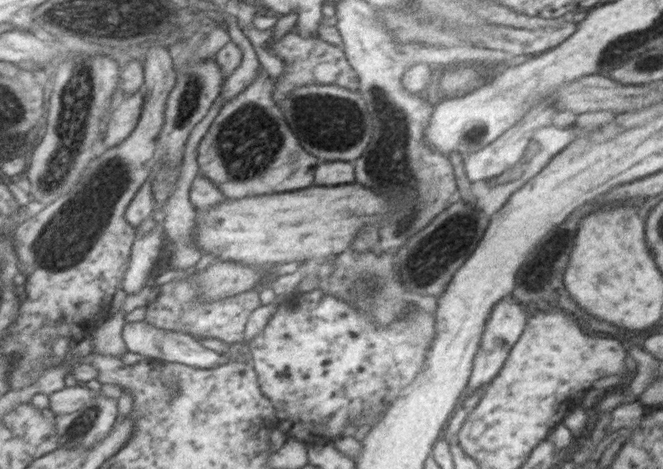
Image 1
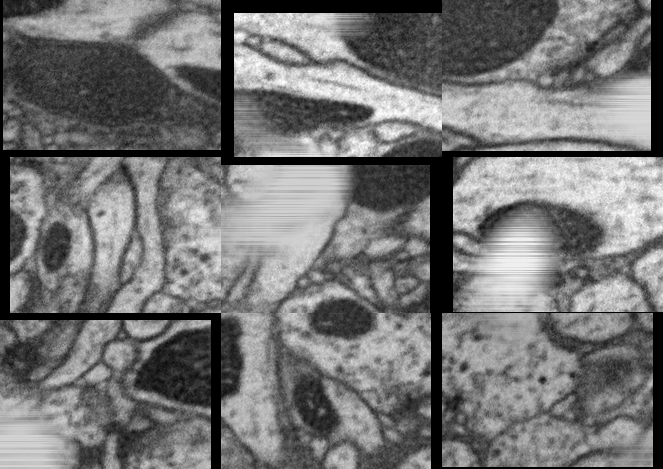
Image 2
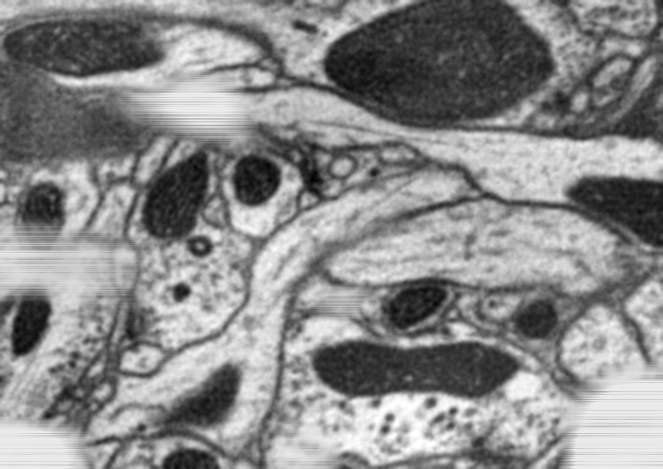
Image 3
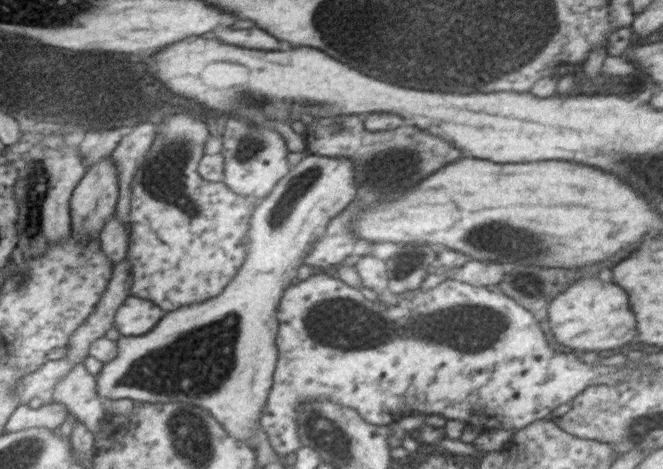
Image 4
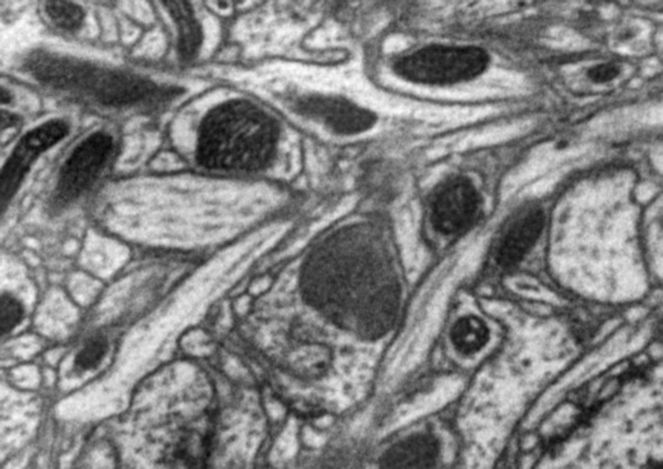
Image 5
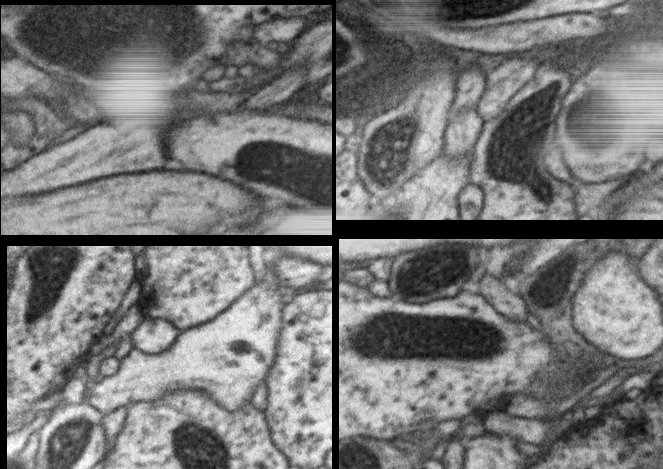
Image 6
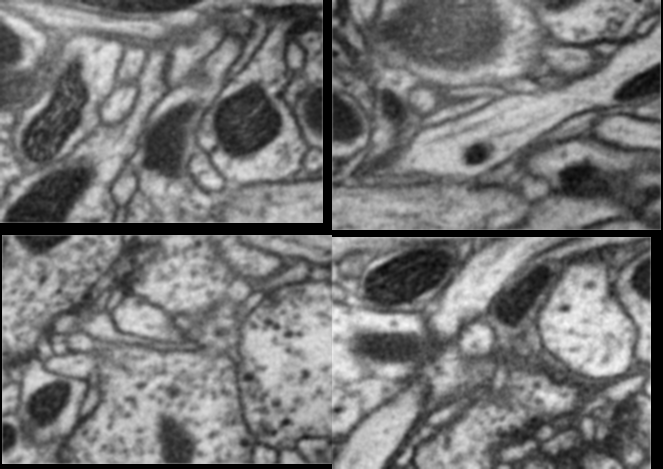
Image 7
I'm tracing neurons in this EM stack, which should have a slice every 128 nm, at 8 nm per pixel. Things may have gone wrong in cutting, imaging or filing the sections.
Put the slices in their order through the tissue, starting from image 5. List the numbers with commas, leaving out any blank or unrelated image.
5, 1, 7, 6, 3, 4, 2

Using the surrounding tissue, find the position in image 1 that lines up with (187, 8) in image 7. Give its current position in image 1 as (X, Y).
(178, 34)

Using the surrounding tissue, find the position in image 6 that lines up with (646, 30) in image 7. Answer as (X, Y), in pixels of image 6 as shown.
(310, 10)

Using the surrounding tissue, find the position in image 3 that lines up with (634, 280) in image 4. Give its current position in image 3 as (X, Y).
(642, 322)

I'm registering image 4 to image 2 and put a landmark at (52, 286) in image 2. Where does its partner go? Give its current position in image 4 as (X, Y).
(29, 287)

